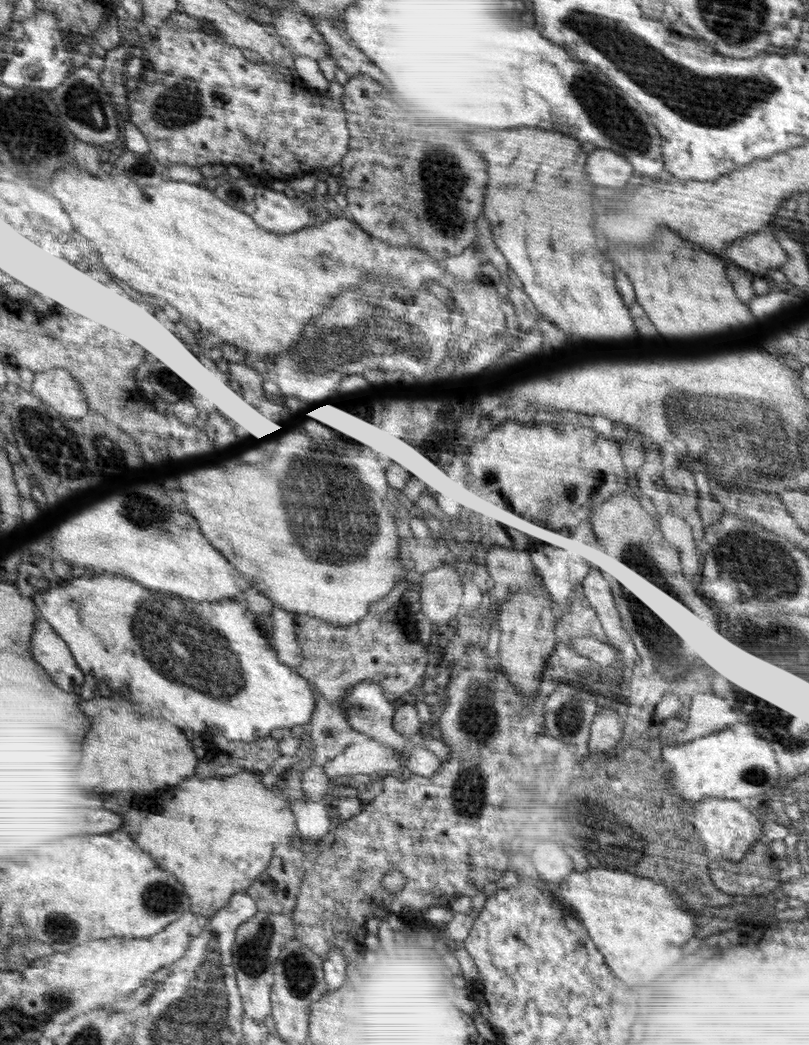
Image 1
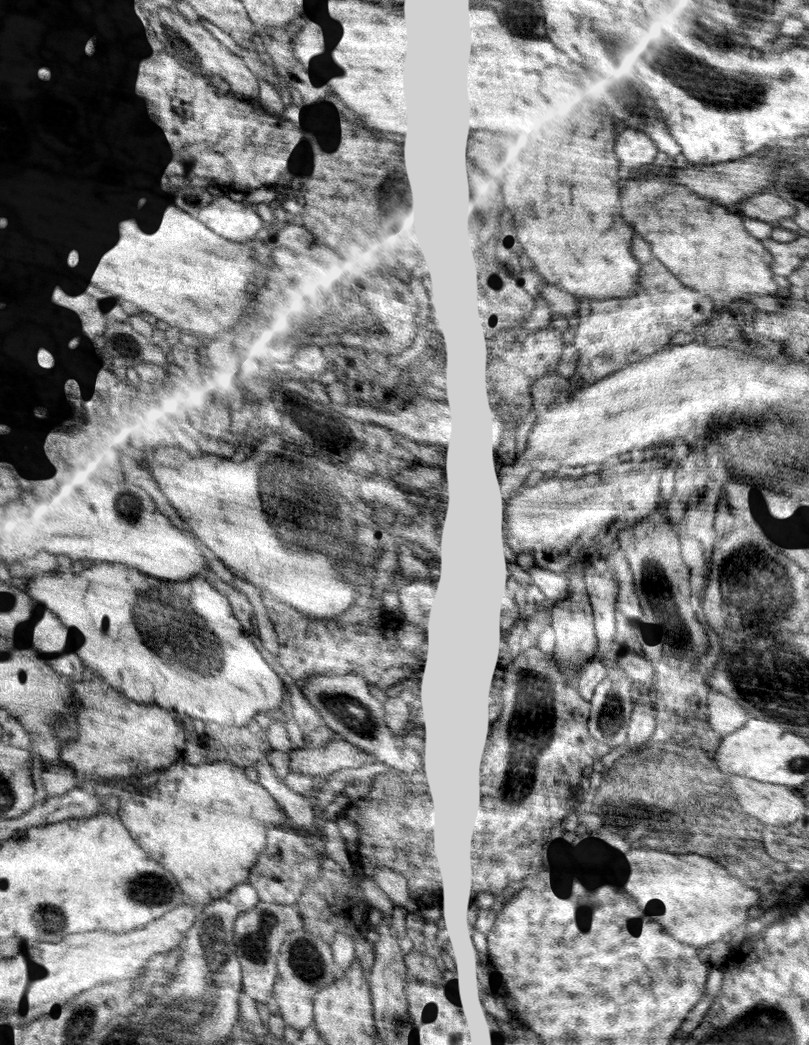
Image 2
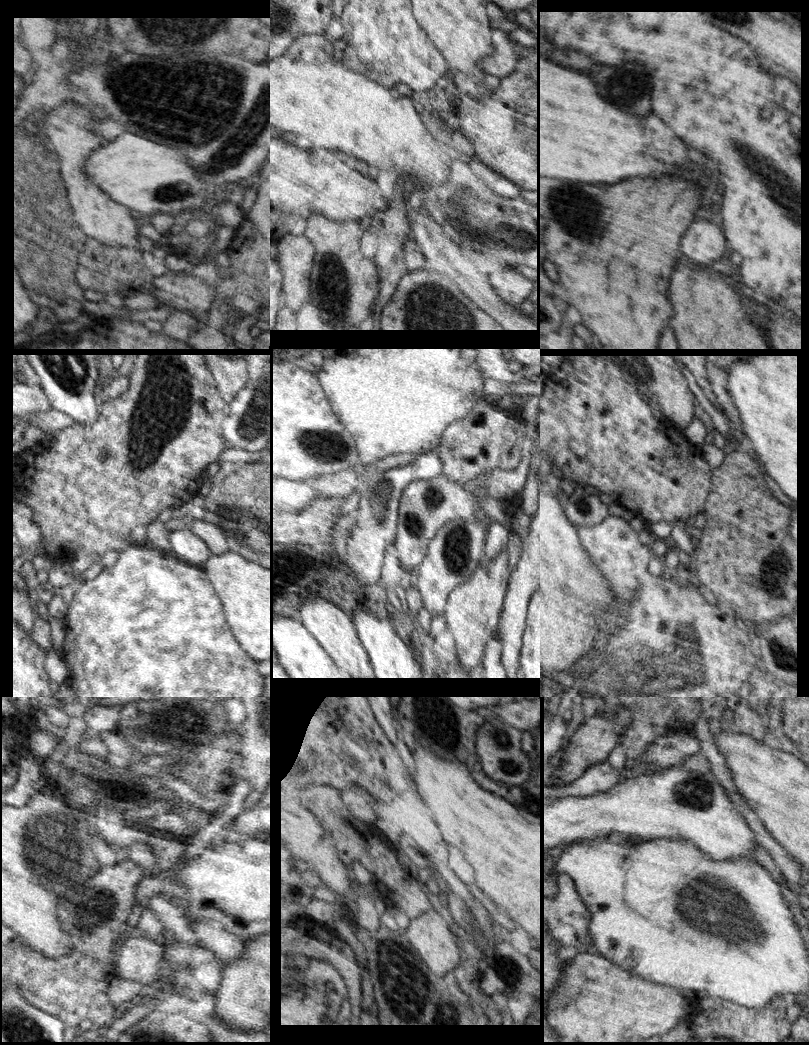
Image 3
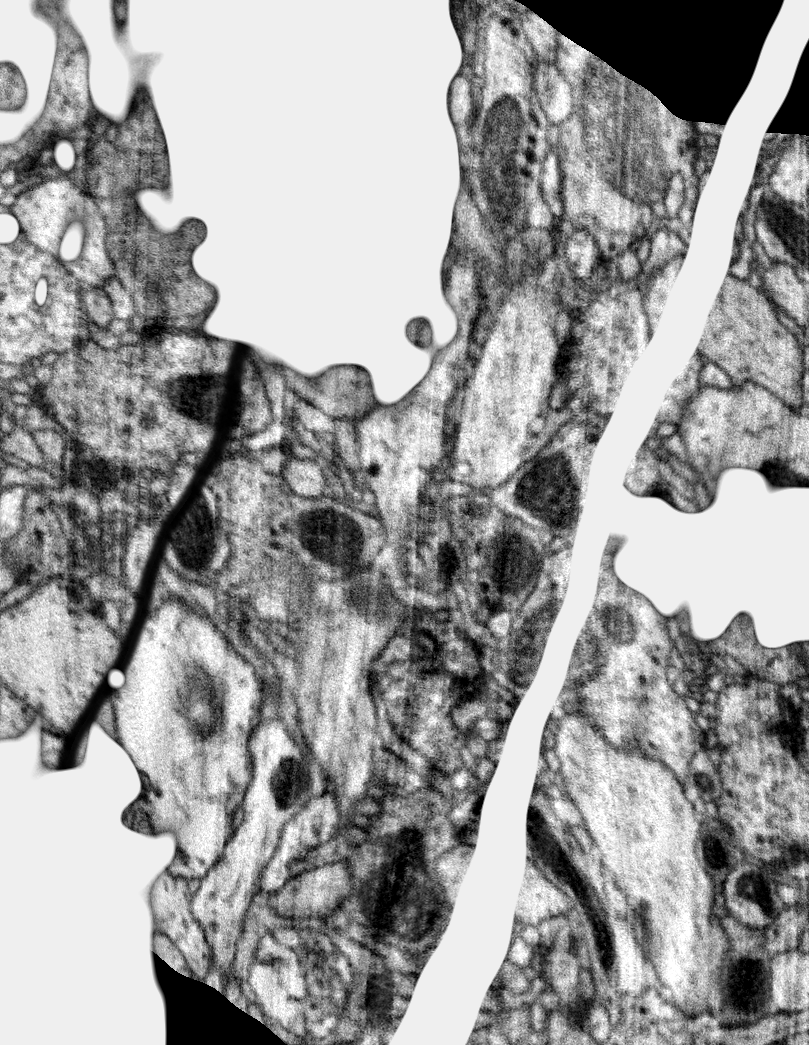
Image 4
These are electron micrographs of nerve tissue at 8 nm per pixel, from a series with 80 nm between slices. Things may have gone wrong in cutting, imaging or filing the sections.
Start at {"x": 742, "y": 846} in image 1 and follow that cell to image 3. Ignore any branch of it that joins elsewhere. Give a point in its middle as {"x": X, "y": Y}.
{"x": 68, "y": 129}

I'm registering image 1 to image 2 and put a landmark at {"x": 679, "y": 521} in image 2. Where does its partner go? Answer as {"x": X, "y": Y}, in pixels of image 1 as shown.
{"x": 656, "y": 501}

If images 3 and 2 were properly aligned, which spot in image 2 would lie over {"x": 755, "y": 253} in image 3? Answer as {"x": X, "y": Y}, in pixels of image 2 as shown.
{"x": 689, "y": 140}

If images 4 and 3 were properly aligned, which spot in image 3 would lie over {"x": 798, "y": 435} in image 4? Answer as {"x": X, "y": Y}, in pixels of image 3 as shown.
{"x": 650, "y": 238}

